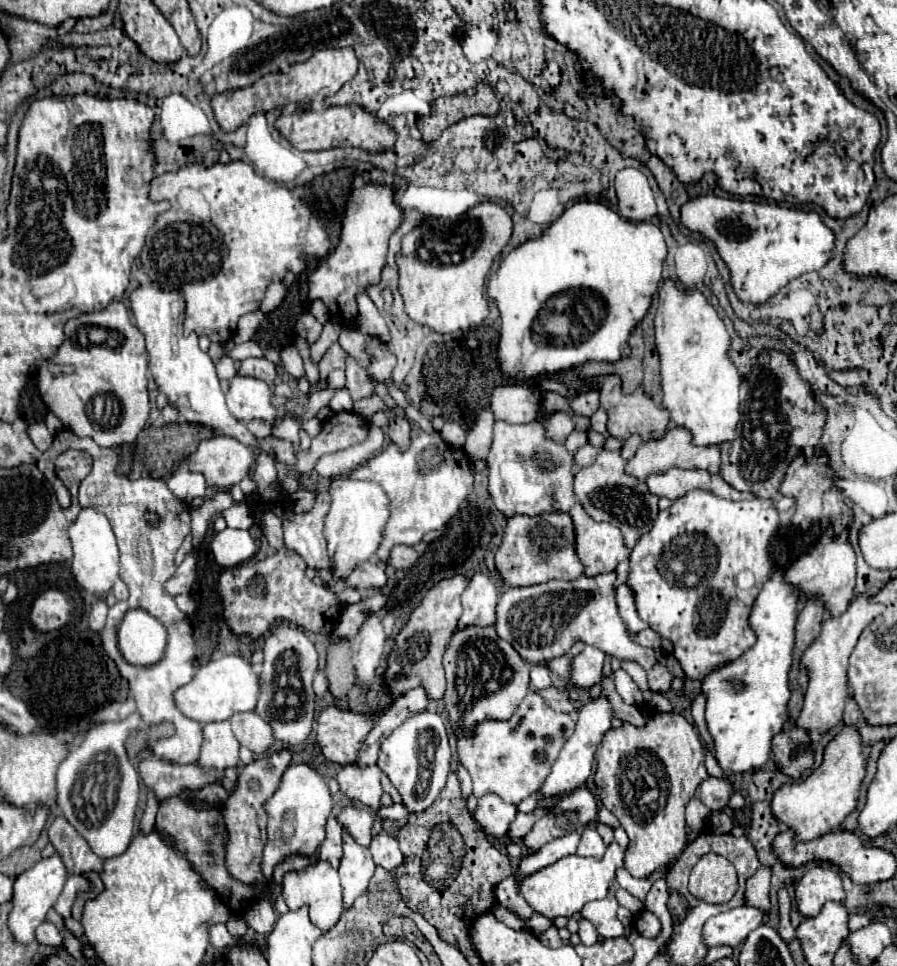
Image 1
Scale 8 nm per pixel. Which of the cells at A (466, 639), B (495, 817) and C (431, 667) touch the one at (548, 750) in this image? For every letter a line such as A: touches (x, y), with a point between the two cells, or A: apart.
A: touches (498, 719)
B: touches (499, 797)
C: apart

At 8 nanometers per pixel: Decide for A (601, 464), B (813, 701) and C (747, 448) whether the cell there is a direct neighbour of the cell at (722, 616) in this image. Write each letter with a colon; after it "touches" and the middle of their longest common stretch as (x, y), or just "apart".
A: touches (647, 530)
B: apart
C: touches (771, 499)

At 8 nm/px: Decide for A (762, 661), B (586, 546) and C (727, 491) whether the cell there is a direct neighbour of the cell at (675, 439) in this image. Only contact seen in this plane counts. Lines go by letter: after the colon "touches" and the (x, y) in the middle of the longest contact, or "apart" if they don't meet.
A: apart
B: apart
C: touches (683, 469)

